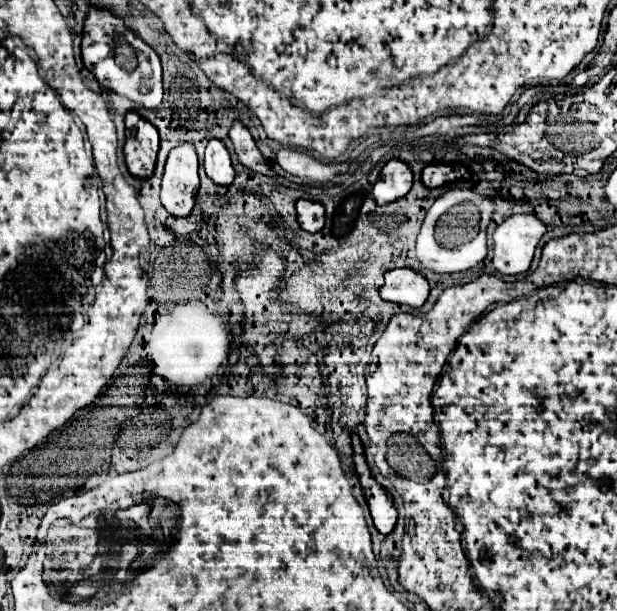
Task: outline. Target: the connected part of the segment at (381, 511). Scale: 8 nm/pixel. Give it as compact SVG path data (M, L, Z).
M353 433L353 451L355 451L353 461L355 461L357 473L359 473L359 481L361 481L361 487L365 491L365 497L367 497L375 527L377 527L377 531L381 535L389 535L395 529L395 525L397 525L397 509L393 507L393 497L391 497L391 493L387 493L373 479L373 475L369 471L369 465L365 461L363 443L361 443L361 439L355 433Z

